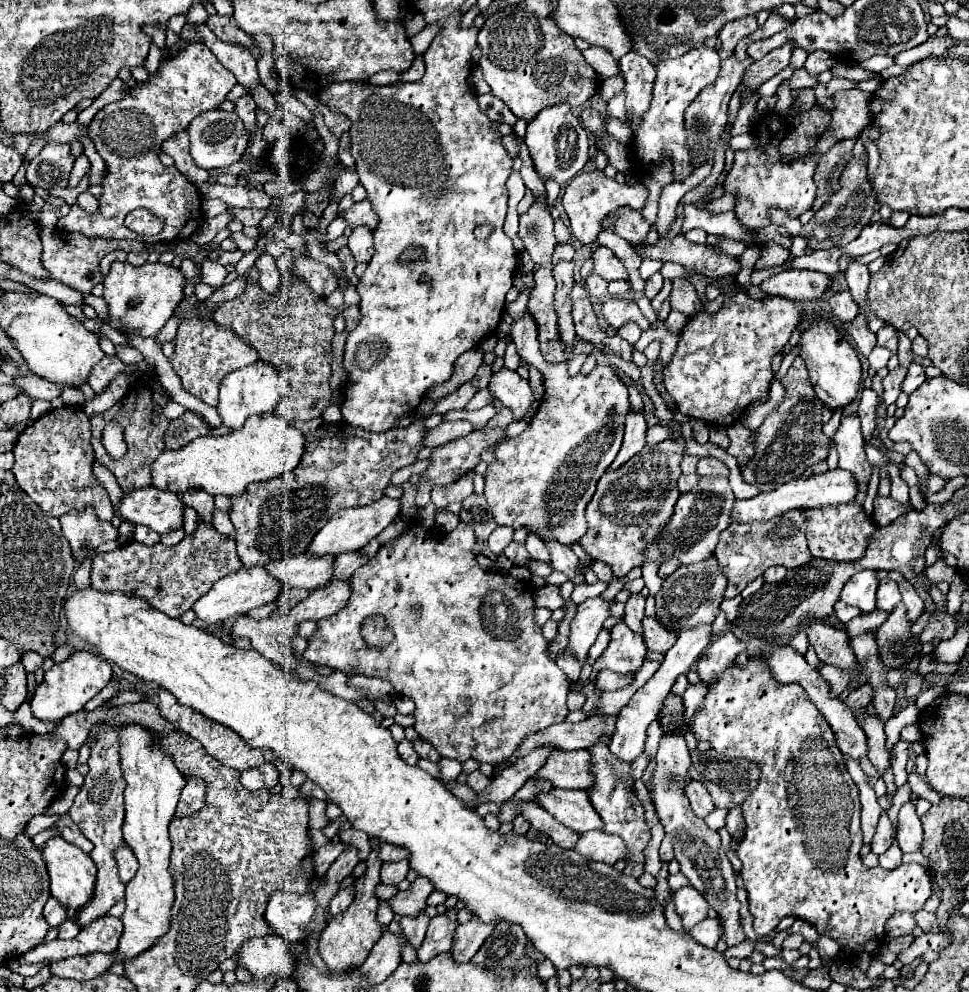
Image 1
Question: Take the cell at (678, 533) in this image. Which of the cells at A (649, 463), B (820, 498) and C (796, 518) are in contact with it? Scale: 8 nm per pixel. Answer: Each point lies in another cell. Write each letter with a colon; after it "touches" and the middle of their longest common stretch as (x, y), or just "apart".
A: touches (662, 527)
B: touches (731, 510)
C: touches (719, 538)

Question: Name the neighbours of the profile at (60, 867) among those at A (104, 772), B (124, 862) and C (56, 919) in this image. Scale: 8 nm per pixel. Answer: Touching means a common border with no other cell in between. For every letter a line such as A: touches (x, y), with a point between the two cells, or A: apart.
A: touches (94, 886)
B: apart
C: touches (60, 904)

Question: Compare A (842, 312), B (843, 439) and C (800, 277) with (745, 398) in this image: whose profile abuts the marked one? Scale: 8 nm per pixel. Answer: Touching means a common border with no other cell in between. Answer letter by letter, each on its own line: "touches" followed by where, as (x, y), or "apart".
A: apart
B: apart
C: touches (783, 297)

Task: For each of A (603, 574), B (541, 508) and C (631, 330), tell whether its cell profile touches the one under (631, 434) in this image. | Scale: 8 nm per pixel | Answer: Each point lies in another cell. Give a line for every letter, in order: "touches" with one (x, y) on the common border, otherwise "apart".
A: apart
B: touches (622, 440)
C: apart

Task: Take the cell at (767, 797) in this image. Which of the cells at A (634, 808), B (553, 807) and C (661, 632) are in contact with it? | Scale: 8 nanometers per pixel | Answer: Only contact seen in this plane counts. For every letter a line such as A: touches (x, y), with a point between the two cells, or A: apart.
A: apart
B: apart
C: apart

